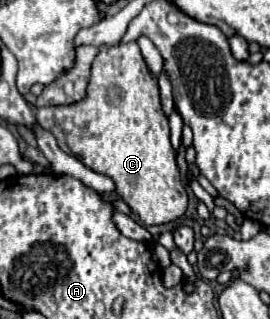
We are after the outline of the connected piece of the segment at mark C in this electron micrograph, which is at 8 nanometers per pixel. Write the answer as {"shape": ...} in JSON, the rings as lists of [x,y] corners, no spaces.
{"shape":[[[137,43],[101,47],[91,67],[87,97],[73,105],[41,107],[35,111],[35,117],[45,131],[55,135],[59,147],[65,153],[79,157],[85,167],[111,177],[117,185],[119,197],[131,207],[133,213],[139,215],[145,225],[171,223],[187,211],[187,191],[175,163],[175,151],[169,139],[169,119],[161,109],[157,77],[143,61]]]}

